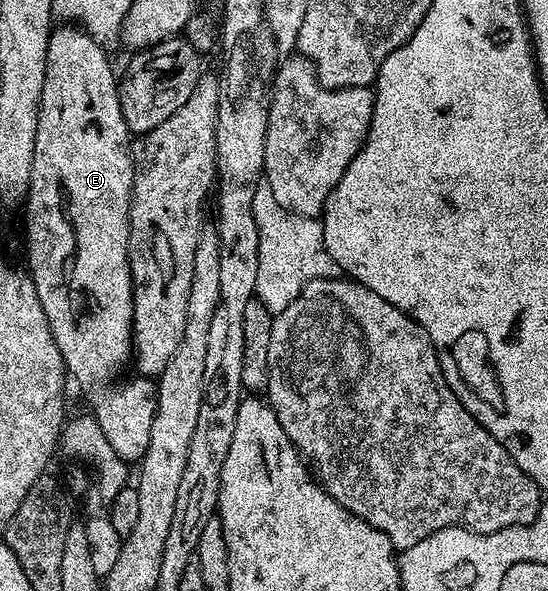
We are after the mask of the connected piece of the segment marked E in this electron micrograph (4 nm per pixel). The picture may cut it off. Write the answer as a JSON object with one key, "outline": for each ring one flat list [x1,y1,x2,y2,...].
{"outline":[[79,26,56,27,51,37,47,39,47,69,45,70,45,86,41,90,41,102,39,103,39,121,37,122,37,142,33,154,33,166,31,167,31,188,27,191,25,207,27,207,27,265,33,286,37,290,37,298,45,310,45,318,51,327,53,338,57,342,57,350,63,355,63,366,68,373,75,375,75,380,83,384,87,396,91,399,90,411,94,420,100,423,102,434,108,440,113,450,122,459,128,462,142,461,149,446,149,432,153,430,153,418,155,417,155,399,157,388,150,379,138,378,128,384,111,384,119,376,119,371,127,364,127,359,133,356,133,321,135,318,135,286,131,283,131,263,129,262,129,222,131,221,131,187,135,177,135,162,132,149,127,149,129,133,127,123,121,114,121,102,119,101,119,86,117,72,111,69,107,56,103,53,104,45,90,32]]}

